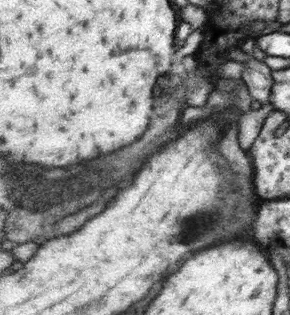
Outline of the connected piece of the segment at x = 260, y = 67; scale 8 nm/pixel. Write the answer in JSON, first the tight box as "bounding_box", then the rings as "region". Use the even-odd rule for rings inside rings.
{"bounding_box":[242,56,274,105],"region":[[[254,56],[246,62],[242,62],[242,64],[246,68],[242,78],[249,85],[252,105],[273,105],[274,70],[264,61],[257,60]]]}

